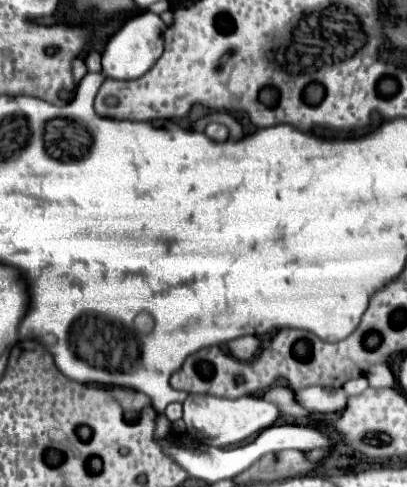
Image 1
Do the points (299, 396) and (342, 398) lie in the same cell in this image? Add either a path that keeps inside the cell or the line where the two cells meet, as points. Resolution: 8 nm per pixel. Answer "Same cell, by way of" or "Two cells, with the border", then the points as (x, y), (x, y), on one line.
Same cell, by way of (321, 404)

